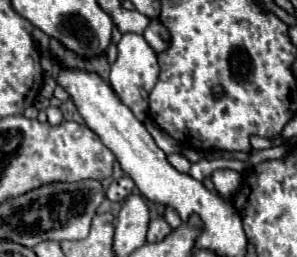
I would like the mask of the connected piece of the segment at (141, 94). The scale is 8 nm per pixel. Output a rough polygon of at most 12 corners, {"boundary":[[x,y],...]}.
{"boundary":[[124,33],[110,87],[140,119],[160,67],[144,35]]}

